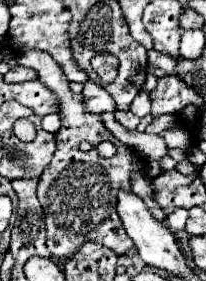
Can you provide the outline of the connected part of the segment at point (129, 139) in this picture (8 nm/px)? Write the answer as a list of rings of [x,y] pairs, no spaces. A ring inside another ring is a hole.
[[[103,113],[101,115],[107,129],[127,147],[135,149],[141,157],[145,157],[149,163],[151,161],[159,161],[163,155],[167,155],[167,145],[163,143],[161,135],[147,135],[147,133],[139,133],[139,131],[127,131],[125,127],[121,127],[113,113]]]

